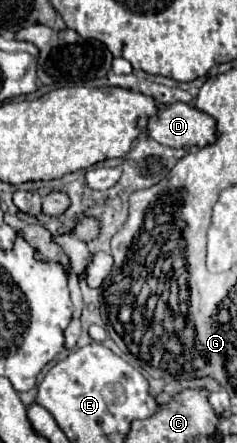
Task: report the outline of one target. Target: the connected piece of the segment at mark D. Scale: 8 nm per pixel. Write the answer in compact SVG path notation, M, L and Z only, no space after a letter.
M171 103L149 119L147 133L167 147L205 147L215 141L215 121L187 103Z

